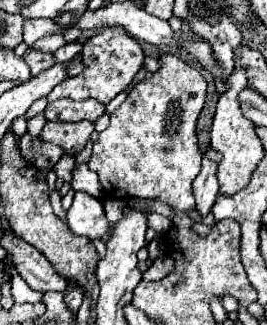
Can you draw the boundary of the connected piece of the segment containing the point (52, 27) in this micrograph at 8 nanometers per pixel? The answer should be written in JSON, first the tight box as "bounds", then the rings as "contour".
{"bounds":[23,18,61,46],"contour":[[[37,18],[37,20],[25,20],[25,32],[23,32],[23,38],[25,42],[31,46],[33,42],[37,42],[39,38],[43,36],[49,36],[49,34],[61,34],[61,26],[57,26],[55,20],[49,20],[49,18]]]}

